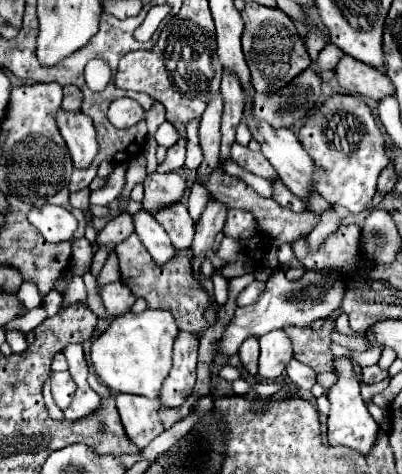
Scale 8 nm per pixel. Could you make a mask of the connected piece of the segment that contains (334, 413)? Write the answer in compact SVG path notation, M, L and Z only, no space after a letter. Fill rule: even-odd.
M337 358L335 372L337 372L339 380L333 388L327 390L327 398L331 402L331 412L329 412L329 420L327 420L329 444L331 446L347 446L347 448L353 448L357 454L367 456L367 454L371 454L371 450L375 446L375 440L379 434L379 424L373 420L373 416L365 408L365 402L359 394L361 384L355 380L355 374L351 370L351 362L347 358Z

